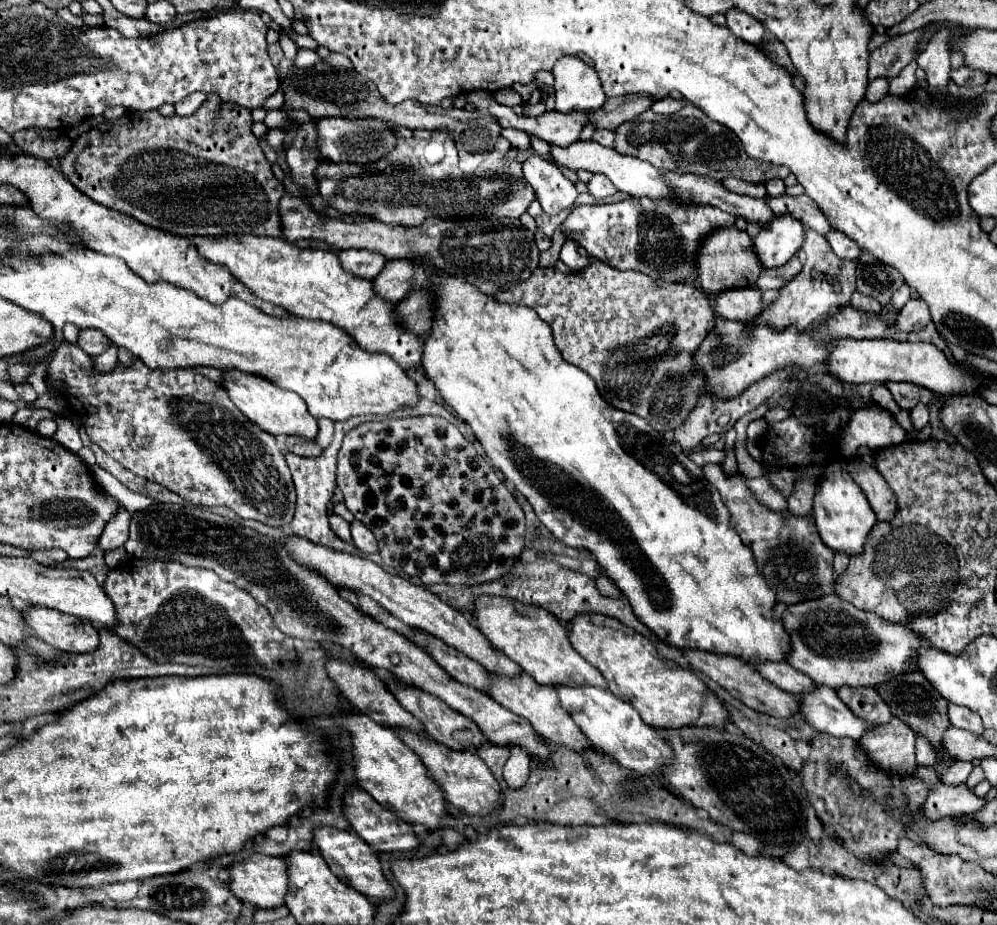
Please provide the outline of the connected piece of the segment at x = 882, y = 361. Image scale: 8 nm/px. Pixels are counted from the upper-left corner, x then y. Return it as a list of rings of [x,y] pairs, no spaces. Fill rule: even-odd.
[[[839,338],[827,342],[829,358],[825,362],[827,372],[841,382],[861,384],[861,382],[911,382],[925,386],[933,392],[941,394],[977,394],[981,380],[973,378],[953,362],[947,362],[945,354],[933,344],[911,344],[911,342],[897,342],[897,340],[855,340],[855,338]]]

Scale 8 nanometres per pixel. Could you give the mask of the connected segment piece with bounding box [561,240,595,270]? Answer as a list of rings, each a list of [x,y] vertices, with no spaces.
[[[567,240],[567,242],[563,244],[563,250],[561,250],[561,260],[563,260],[571,270],[583,270],[583,266],[589,266],[595,258],[591,258],[591,256],[583,258],[583,256],[579,256],[579,252],[577,252],[577,242]]]

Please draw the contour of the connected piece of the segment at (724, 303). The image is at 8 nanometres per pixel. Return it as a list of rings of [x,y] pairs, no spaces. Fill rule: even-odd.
[[[735,288],[715,294],[713,310],[717,316],[725,316],[737,322],[751,322],[763,310],[763,292],[757,288]]]

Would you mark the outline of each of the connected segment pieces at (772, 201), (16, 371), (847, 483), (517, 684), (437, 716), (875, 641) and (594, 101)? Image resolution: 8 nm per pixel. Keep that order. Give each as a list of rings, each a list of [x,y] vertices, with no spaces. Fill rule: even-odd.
[[[805,194],[801,196],[767,196],[767,204],[769,208],[779,216],[779,214],[791,214],[793,218],[799,218],[799,222],[803,222],[805,228],[817,230],[819,234],[827,234],[831,228],[831,224],[827,222],[827,218],[823,216],[823,212],[819,210],[819,206],[807,198]]]
[[[15,364],[15,366],[9,368],[9,374],[11,374],[17,382],[25,382],[25,380],[27,380],[27,374],[31,372],[31,368],[33,368],[33,366],[29,366],[29,364]]]
[[[835,462],[827,468],[823,482],[817,488],[815,504],[813,504],[813,520],[817,526],[817,532],[825,546],[829,546],[833,552],[843,552],[847,556],[863,554],[863,546],[867,542],[867,534],[875,526],[877,518],[871,510],[865,494],[855,484],[855,480],[849,476],[847,466],[843,462]]]
[[[521,674],[521,678],[503,678],[503,676],[493,676],[493,686],[491,686],[491,698],[497,700],[501,706],[505,706],[507,710],[527,718],[531,722],[531,726],[535,728],[535,732],[539,736],[543,736],[547,742],[555,744],[555,746],[567,746],[571,750],[589,750],[591,742],[585,734],[581,734],[579,726],[575,726],[571,714],[567,714],[567,710],[563,710],[557,690],[553,686],[543,686],[537,684],[529,674]]]
[[[389,684],[389,688],[393,690],[393,694],[395,694],[395,698],[399,700],[399,704],[401,704],[405,710],[409,710],[415,718],[419,718],[419,720],[423,722],[427,734],[429,734],[433,740],[437,740],[437,742],[441,742],[441,744],[445,744],[445,746],[449,746],[449,748],[453,748],[453,750],[471,750],[471,748],[479,748],[479,746],[489,744],[489,740],[483,736],[483,732],[477,728],[477,724],[475,724],[473,720],[469,720],[467,716],[463,716],[463,714],[451,710],[451,708],[449,708],[443,700],[439,700],[437,696],[427,694],[427,692],[419,690],[419,688],[397,688],[397,686],[393,686],[393,684]],[[459,732],[465,732],[465,740],[459,740],[459,738],[455,736],[455,734],[459,734]]]
[[[823,596],[799,602],[783,612],[783,624],[793,630],[791,656],[787,662],[815,680],[815,684],[839,686],[879,686],[895,674],[919,672],[917,654],[923,638],[907,624],[887,622],[875,612],[865,612],[839,596]]]
[[[565,56],[553,66],[555,100],[559,112],[599,110],[605,104],[605,94],[595,68],[587,66],[577,56]]]

